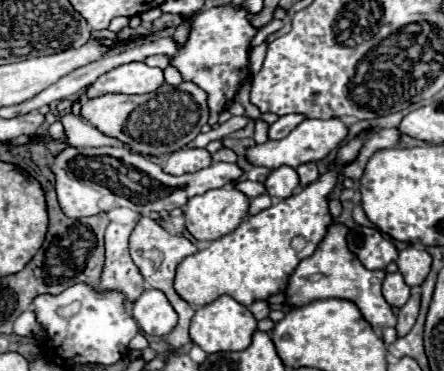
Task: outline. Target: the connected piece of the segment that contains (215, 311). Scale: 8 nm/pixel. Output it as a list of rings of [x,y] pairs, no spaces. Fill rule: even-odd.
[[[220,296],[212,304],[200,306],[196,310],[196,314],[192,316],[192,324],[190,324],[190,338],[202,350],[214,354],[214,352],[230,352],[230,350],[248,348],[254,330],[256,330],[256,318],[252,316],[252,312],[240,302],[236,302],[234,298]]]

